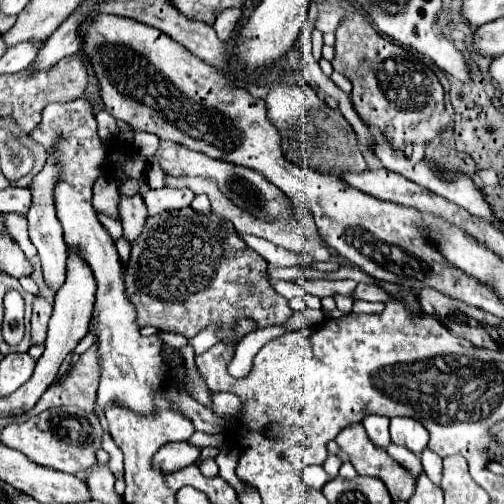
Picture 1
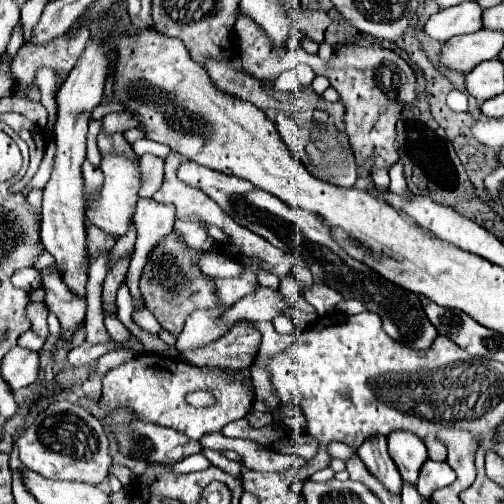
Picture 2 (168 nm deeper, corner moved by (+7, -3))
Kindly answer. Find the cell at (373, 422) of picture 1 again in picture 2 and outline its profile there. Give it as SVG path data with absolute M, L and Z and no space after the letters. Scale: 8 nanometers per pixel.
M369 438L361 444L361 448L357 450L359 458L363 460L363 464L367 466L367 470L395 496L401 494L403 488L403 480L399 476L399 470L395 466L395 462L391 460L389 452L387 452L387 438Z

